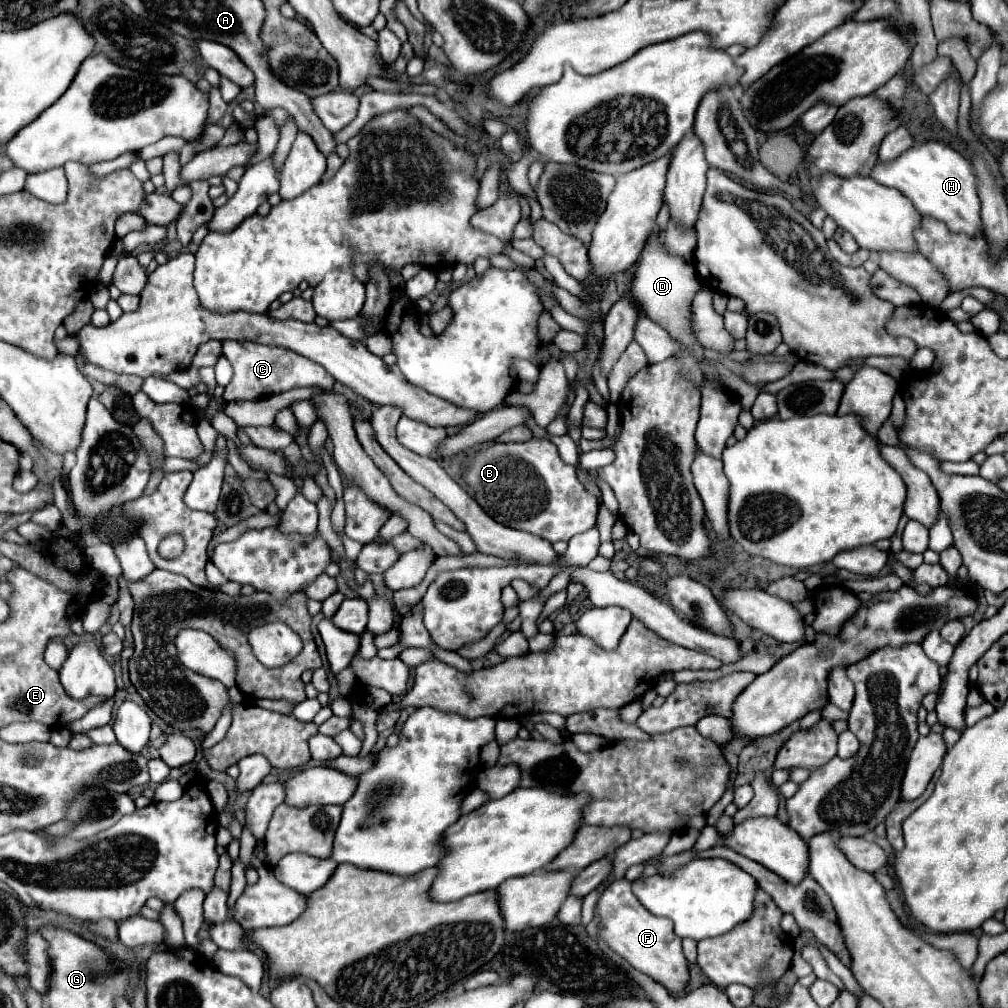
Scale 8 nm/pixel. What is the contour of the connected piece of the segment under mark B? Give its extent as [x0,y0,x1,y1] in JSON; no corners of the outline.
[461,439,599,543]

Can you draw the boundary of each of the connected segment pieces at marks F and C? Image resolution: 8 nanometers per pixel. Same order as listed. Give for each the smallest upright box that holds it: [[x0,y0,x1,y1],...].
[[597,877,689,995],[223,341,335,401]]

